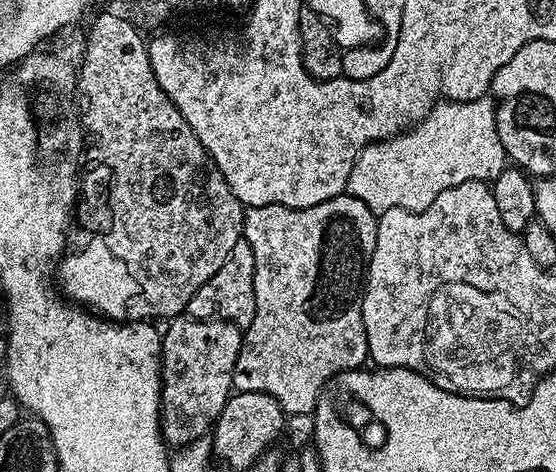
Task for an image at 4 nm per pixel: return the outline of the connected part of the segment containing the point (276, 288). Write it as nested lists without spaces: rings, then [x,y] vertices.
[[[347,194],[309,208],[271,204],[245,211],[242,238],[254,250],[254,318],[243,329],[244,341],[232,379],[236,392],[266,394],[289,417],[311,417],[320,395],[336,377],[359,369],[363,365],[360,363],[369,359],[362,302],[364,277],[374,254],[377,219],[377,213]]]

